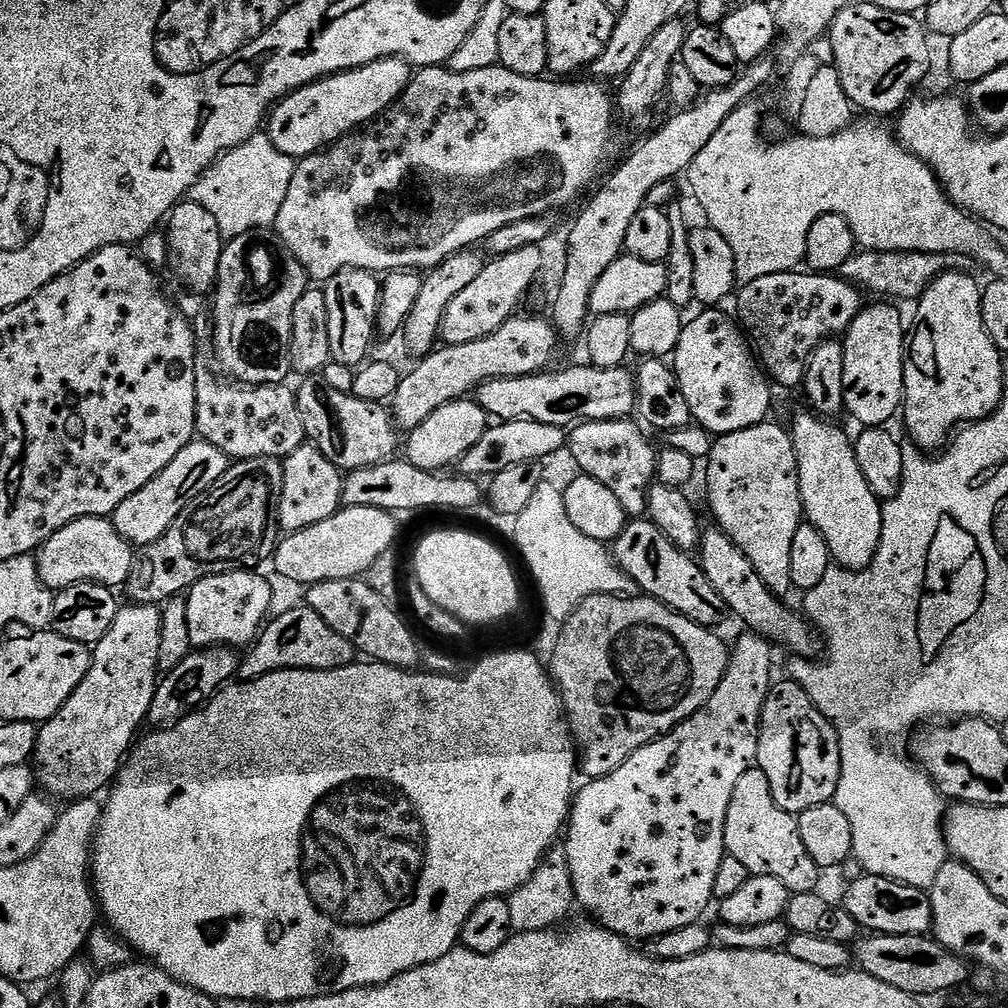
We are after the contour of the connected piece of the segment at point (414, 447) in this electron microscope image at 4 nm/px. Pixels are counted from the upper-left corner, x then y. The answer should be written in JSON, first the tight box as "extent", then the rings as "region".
{"extent":[406,398,489,473],"region":[[[465,398],[446,402],[446,406],[434,410],[434,414],[430,414],[430,418],[426,418],[426,422],[422,422],[422,426],[407,433],[406,458],[411,464],[418,466],[418,470],[443,473],[445,470],[451,469],[448,468],[451,464],[452,467],[459,465],[466,450],[470,450],[470,446],[478,443],[478,438],[482,438],[482,434],[486,434],[489,426],[488,413],[485,412],[484,407],[476,403],[475,399]]]}

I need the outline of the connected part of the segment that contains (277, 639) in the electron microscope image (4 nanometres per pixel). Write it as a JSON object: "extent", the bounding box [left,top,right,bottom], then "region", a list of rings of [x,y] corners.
{"extent":[238,606,357,681],"region":[[[303,606],[291,610],[288,614],[269,619],[263,625],[254,643],[243,653],[238,676],[241,681],[257,680],[283,668],[325,672],[345,668],[347,664],[353,663],[357,656],[356,647],[352,643],[330,630],[330,626],[326,626],[326,622],[322,622],[322,618],[318,618],[312,608]]]}

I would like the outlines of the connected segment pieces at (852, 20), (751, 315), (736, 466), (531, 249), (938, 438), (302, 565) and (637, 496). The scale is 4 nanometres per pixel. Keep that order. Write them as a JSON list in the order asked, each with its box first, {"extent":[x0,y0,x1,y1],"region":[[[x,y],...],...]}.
[{"extent":[826,2,932,116],"region":[[[854,2],[836,15],[826,33],[826,40],[832,43],[831,63],[838,70],[849,105],[857,109],[860,107],[864,112],[873,112],[876,116],[888,116],[891,112],[899,113],[909,103],[913,95],[911,92],[927,78],[928,67],[932,64],[932,52],[928,49],[929,33],[925,25],[916,20],[919,19],[911,12],[882,10],[882,6],[874,6],[871,2]]]},{"extent":[735,270,861,389],"region":[[[811,270],[779,272],[743,285],[735,297],[735,315],[768,380],[776,386],[799,389],[810,354],[822,341],[848,331],[861,310],[860,296],[861,289],[836,274],[817,274]]]},{"extent":[706,422,804,598],"region":[[[763,422],[715,437],[712,449],[706,461],[708,467],[708,504],[712,507],[712,516],[720,531],[725,532],[746,554],[754,570],[764,580],[764,585],[777,598],[784,598],[793,591],[790,578],[790,549],[794,543],[794,534],[804,520],[804,507],[800,497],[798,482],[798,462],[792,449],[792,434],[787,427],[779,428],[771,422]]]},{"extent":[440,246,544,344],"region":[[[526,246],[522,250],[514,250],[514,254],[506,254],[489,259],[484,265],[482,274],[462,290],[446,306],[446,314],[442,318],[440,340],[444,344],[461,344],[474,342],[474,338],[486,338],[486,334],[494,334],[498,326],[502,326],[517,311],[520,299],[532,288],[540,267],[544,264],[544,256],[537,246]]]},{"extent":[902,272,1006,450],"region":[[[944,272],[921,294],[920,299],[915,301],[914,308],[916,308],[916,313],[912,316],[912,324],[910,320],[910,335],[907,337],[904,350],[904,402],[902,405],[902,417],[904,416],[904,424],[908,427],[907,439],[921,450],[929,450],[928,448],[936,448],[932,450],[943,449],[957,429],[963,425],[984,420],[987,416],[992,415],[996,407],[1002,402],[1002,398],[1006,395],[1006,388],[1004,388],[1004,364],[1000,361],[1003,360],[1002,353],[994,346],[994,342],[990,342],[990,334],[986,334],[986,326],[982,326],[981,291],[981,285],[979,283],[976,285],[976,280],[972,277],[972,274],[968,272]]]},{"extent":[276,507,396,586],"region":[[[341,507],[340,511],[326,518],[326,522],[318,522],[306,530],[287,533],[276,545],[276,571],[283,577],[289,577],[291,581],[307,586],[327,580],[354,580],[363,577],[374,558],[378,558],[378,554],[386,554],[393,547],[392,543],[396,540],[396,520],[393,513],[384,512],[380,508]]]},{"extent":[566,419,658,518],"region":[[[631,419],[586,420],[567,433],[566,448],[576,459],[583,475],[602,482],[618,498],[629,518],[640,518],[648,511],[648,492],[656,480],[658,448],[644,437],[645,429]]]}]

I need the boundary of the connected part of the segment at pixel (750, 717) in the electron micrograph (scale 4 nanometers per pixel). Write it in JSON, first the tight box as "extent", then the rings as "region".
{"extent":[563,638,774,941],"region":[[[751,638],[752,640],[740,640],[730,648],[728,669],[718,682],[714,694],[699,708],[690,718],[686,718],[678,726],[674,726],[664,736],[652,740],[646,746],[642,746],[618,770],[606,774],[597,780],[588,780],[585,788],[581,787],[575,793],[572,801],[572,811],[568,814],[566,825],[566,839],[563,841],[568,873],[572,875],[572,885],[576,891],[576,904],[579,907],[589,908],[597,916],[599,923],[609,932],[615,932],[629,941],[648,940],[658,936],[665,936],[667,932],[673,932],[679,928],[685,928],[697,923],[700,915],[708,908],[708,903],[713,903],[714,878],[718,878],[718,866],[722,866],[724,857],[724,835],[726,834],[726,810],[730,810],[730,798],[734,798],[734,786],[742,774],[746,774],[754,767],[758,754],[758,734],[760,733],[760,715],[764,709],[764,703],[768,692],[774,683],[772,677],[772,648],[773,645],[763,638]]]}

